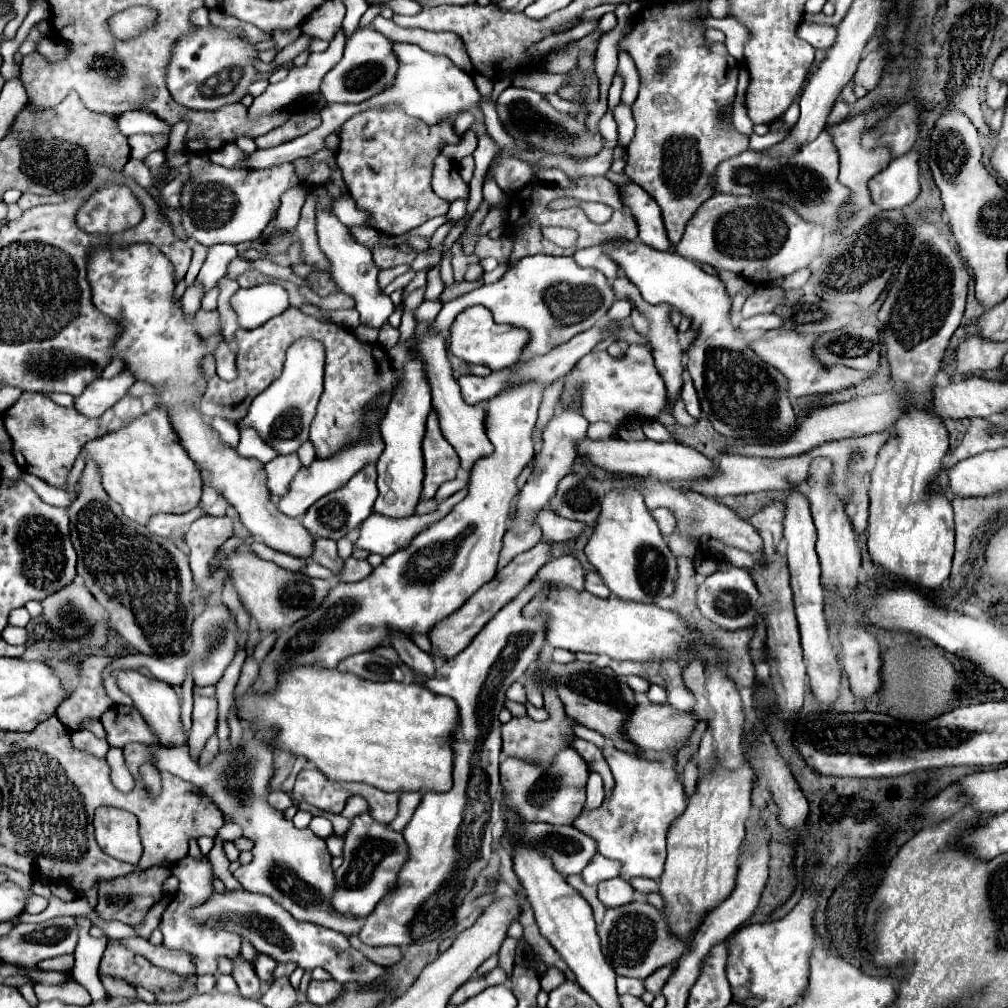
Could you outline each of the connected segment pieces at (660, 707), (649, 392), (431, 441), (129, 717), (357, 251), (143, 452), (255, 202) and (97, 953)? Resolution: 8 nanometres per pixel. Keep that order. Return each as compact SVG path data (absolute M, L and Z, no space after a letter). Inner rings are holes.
M646 704L646 706L636 706L634 712L630 714L624 736L632 740L632 744L640 746L642 750L652 750L652 752L678 752L680 748L686 746L690 740L694 728L696 728L696 716L692 712L680 712L668 704Z
M630 344L628 350L614 358L608 352L586 354L574 368L564 376L564 402L572 402L576 396L580 398L580 414L588 422L608 422L616 428L628 422L630 416L642 418L658 418L664 410L666 402L666 386L660 372L654 366L654 358L646 346Z
M432 410L430 416L428 416L422 450L424 480L420 500L430 500L430 498L434 498L434 494L440 488L442 482L456 478L456 470L460 468L458 454L454 452L454 448L442 436L436 410Z
M114 706L102 716L108 744L124 748L130 742L158 744L156 734L150 730L142 714L134 706Z
M316 186L314 188L314 198L316 198L316 232L318 232L318 244L320 250L324 252L324 256L328 258L328 274L330 278L336 282L338 288L342 288L342 292L346 296L350 296L356 302L356 310L360 312L360 322L366 326L374 326L380 328L390 314L396 310L396 306L392 304L390 296L382 294L376 276L378 276L378 266L372 260L372 252L356 242L356 238L352 236L350 228L344 226L332 212L332 202L334 196L324 188L324 186Z
M160 406L134 418L118 432L88 442L84 448L88 456L100 464L102 484L108 496L118 502L124 514L134 522L146 524L150 516L160 512L184 514L200 502L200 468L180 444L168 412Z
M190 154L188 172L190 176L180 198L182 228L188 238L204 246L256 240L272 220L274 210L280 206L280 196L302 182L290 162L272 166L270 170L228 170L210 162L204 154Z
M78 916L76 918L78 922L78 946L76 946L76 952L74 952L74 958L76 958L76 964L74 964L74 970L72 970L72 976L78 984L82 984L92 1000L100 1000L106 996L106 990L100 982L100 976L98 976L98 966L100 966L100 958L104 954L104 948L106 948L106 938L92 938L90 936L90 918L86 916Z

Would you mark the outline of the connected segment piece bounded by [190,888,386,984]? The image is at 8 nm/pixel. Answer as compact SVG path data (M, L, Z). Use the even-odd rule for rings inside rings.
M244 888L226 890L222 894L212 892L204 904L190 910L190 916L196 924L238 934L240 938L248 940L258 952L268 954L276 962L294 962L304 970L314 970L316 966L320 966L326 972L330 972L334 980L342 984L344 982L372 984L378 976L386 972L384 966L376 966L374 962L368 962L364 954L352 950L344 934L324 926L316 926L312 922L298 922L296 918L292 918L292 914L288 914L288 910L272 902L272 898L264 894L248 892Z

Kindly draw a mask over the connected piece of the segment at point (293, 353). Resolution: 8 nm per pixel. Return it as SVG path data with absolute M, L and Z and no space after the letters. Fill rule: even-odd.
M310 338L294 342L288 348L286 364L280 378L272 386L268 386L268 390L264 390L252 400L248 414L240 420L238 428L254 428L258 436L278 454L296 452L308 440L308 428L324 390L322 380L324 380L324 346Z

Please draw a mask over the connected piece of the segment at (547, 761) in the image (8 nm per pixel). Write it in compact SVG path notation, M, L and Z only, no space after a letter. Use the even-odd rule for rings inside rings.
M548 686L544 690L544 710L548 712L548 718L544 722L536 722L528 716L514 716L510 722L502 724L502 752L506 756L512 758L520 758L520 760L528 760L528 762L536 762L536 764L544 764L550 766L554 762L554 756L570 746L570 736L574 734L572 728L578 724L576 720L568 718L568 714L564 712L564 704L558 698L556 686Z

